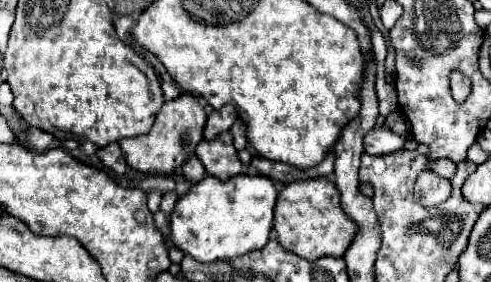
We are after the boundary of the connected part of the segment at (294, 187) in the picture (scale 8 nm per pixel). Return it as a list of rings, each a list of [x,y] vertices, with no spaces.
[[[329,177],[289,183],[277,197],[273,229],[279,233],[279,243],[287,251],[307,261],[321,257],[343,257],[345,249],[349,249],[359,231],[357,223],[343,211],[341,195]]]

